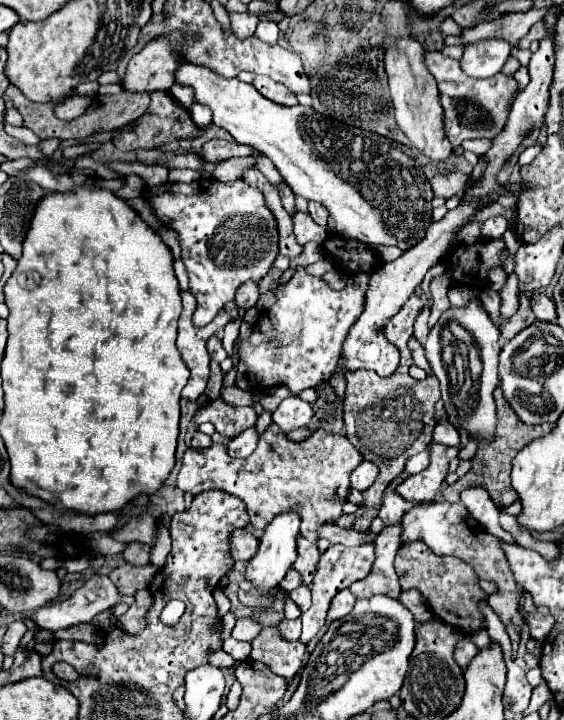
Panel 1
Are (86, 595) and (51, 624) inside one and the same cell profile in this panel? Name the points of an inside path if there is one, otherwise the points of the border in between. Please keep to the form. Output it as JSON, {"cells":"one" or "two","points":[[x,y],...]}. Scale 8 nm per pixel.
{"cells":"one","points":[[79,602]]}

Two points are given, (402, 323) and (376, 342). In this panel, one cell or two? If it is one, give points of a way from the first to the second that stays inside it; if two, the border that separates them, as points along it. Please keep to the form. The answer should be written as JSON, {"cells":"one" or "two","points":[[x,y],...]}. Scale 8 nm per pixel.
{"cells":"two","points":[[400,360],[400,350],[385,336],[385,328],[387,322],[401,311],[406,301],[411,297]]}

